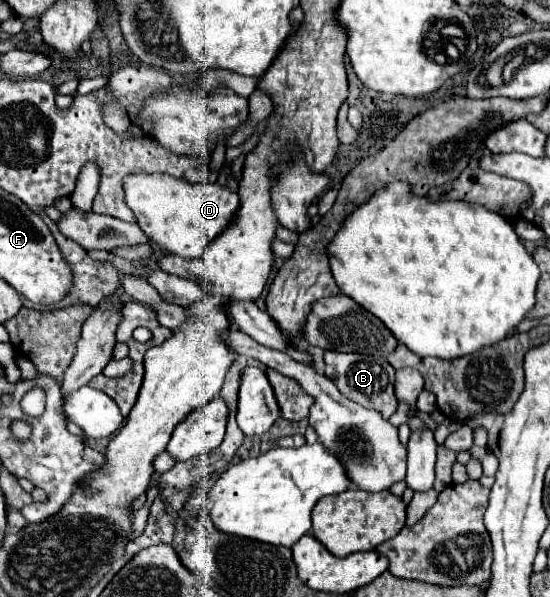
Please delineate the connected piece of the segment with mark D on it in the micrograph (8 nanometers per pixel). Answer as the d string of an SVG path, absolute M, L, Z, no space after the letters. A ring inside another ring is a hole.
M131 173L131 175L125 175L123 191L125 191L125 203L133 211L137 225L143 229L143 233L151 241L155 241L163 251L173 253L173 255L181 255L187 259L201 257L201 253L205 253L205 249L209 247L209 241L213 241L233 221L233 215L239 207L237 193L233 193L225 185L209 183L209 181L189 183L189 181L183 181L183 179L167 175L167 173Z

